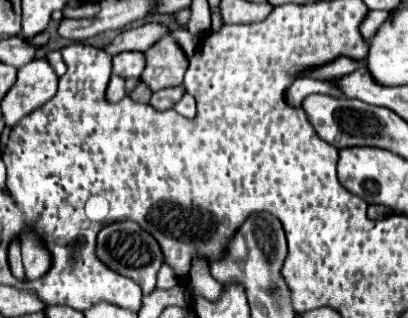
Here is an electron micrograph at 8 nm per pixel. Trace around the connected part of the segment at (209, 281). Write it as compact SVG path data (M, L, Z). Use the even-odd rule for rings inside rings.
M200 260L194 262L194 270L190 274L190 288L192 288L194 296L202 296L210 302L220 300L220 296L222 296L222 286L210 276L208 266Z

